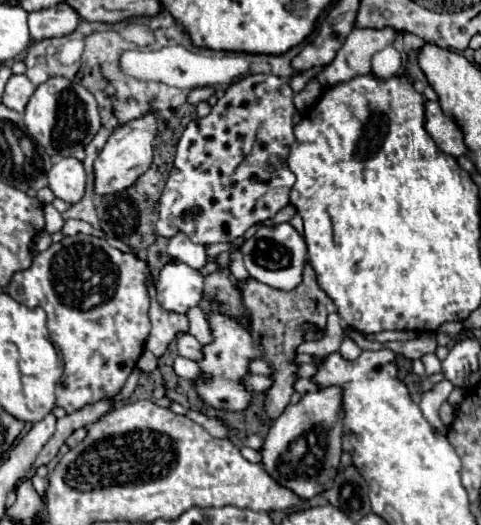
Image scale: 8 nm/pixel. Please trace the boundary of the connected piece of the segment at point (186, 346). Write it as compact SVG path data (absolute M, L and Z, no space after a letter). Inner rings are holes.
M184 333L178 337L178 355L192 359L192 361L200 361L202 359L202 345L196 341L196 337L192 337L190 333Z

